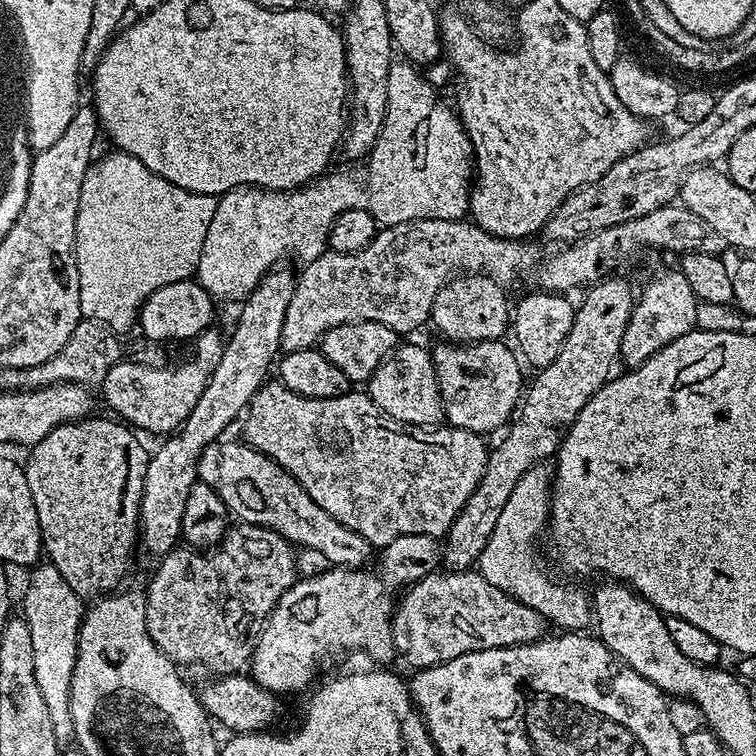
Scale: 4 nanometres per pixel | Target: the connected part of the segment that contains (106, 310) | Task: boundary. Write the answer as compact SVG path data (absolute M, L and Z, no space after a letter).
M112 150L109 156L104 156L95 161L88 169L86 178L80 187L80 205L78 206L78 222L76 223L76 265L78 266L78 286L80 287L80 314L83 319L95 320L96 323L109 328L113 334L128 332L138 320L141 306L162 286L170 286L170 282L187 280L195 277L196 263L202 254L202 242L206 242L206 230L210 230L210 221L214 219L217 197L206 194L194 194L190 190L182 190L182 186L174 186L174 182L166 182L158 174L154 174L136 156L128 152Z

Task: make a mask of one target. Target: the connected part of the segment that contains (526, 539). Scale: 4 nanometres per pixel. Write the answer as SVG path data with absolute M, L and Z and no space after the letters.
M544 466L526 470L514 490L510 490L510 498L506 498L506 506L502 506L502 514L498 522L494 522L494 534L490 534L490 542L486 542L486 550L482 550L478 561L478 571L490 586L498 586L506 594L510 594L518 602L538 610L549 625L560 630L584 630L590 624L590 596L580 588L571 588L568 584L555 584L544 573L540 560L536 557L536 539L545 531L550 515L550 472Z

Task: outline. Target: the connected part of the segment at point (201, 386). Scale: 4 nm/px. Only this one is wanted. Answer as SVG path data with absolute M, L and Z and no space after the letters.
M209 330L200 336L197 336L192 348L188 352L185 360L180 360L177 364L139 364L136 360L121 359L120 363L106 374L106 378L101 380L98 385L98 391L104 395L104 400L108 403L108 408L113 417L119 418L123 423L139 430L141 433L153 432L159 438L167 437L175 433L184 423L184 419L198 406L198 398L202 398L202 390L206 390L208 377L218 366L222 358L225 337L219 336L216 330Z

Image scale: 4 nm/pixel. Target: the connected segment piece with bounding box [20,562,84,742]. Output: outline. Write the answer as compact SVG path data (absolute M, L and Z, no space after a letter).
M49 563L37 565L30 573L22 600L21 613L30 629L33 643L34 678L38 690L49 711L57 741L66 742L73 737L73 716L69 710L69 688L73 678L74 662L77 656L77 638L83 620L84 606L67 585L56 567Z

